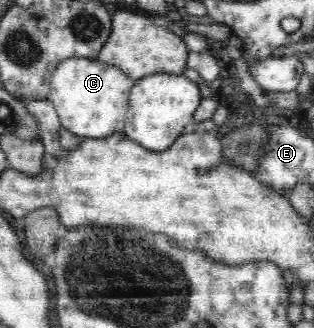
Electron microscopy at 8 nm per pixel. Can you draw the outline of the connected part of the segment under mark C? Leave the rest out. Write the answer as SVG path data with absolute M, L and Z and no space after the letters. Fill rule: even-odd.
M85 57L63 60L50 81L47 97L55 107L62 129L85 139L105 139L124 133L131 86L136 81L119 68Z

